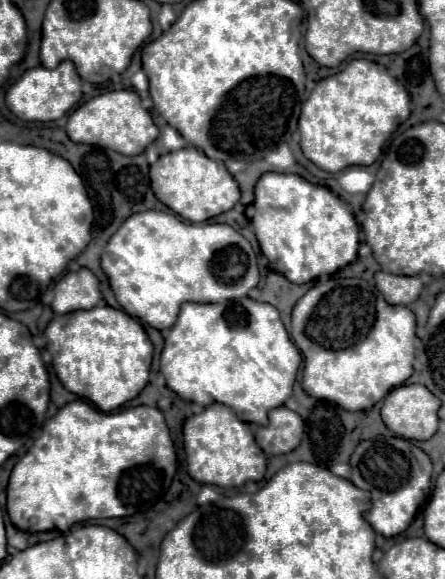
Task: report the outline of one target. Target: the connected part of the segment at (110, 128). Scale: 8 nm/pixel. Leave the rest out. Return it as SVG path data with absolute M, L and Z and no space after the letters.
M122 89L99 94L81 104L67 122L67 134L73 142L113 148L125 156L141 154L159 134L151 114L141 106L141 98L133 89Z

